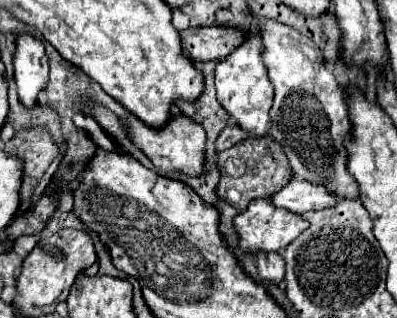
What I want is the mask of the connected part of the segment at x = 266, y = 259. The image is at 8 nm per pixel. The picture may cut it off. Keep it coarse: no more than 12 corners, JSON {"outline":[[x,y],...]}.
{"outline":[[257,253],[263,281],[279,283],[285,261],[279,253]]}

